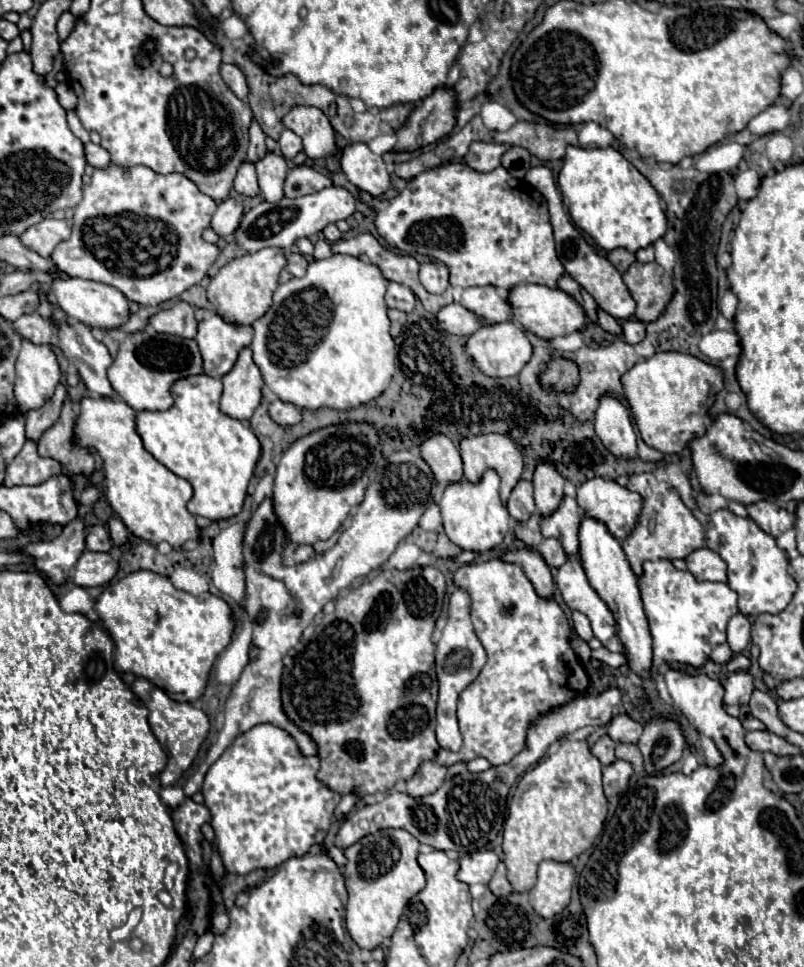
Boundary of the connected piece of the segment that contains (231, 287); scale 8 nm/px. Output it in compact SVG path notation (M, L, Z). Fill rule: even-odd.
M261 248L259 252L237 256L229 264L225 264L211 280L207 288L207 298L217 308L217 312L229 322L253 324L269 310L271 296L279 284L279 272L285 266L287 254L283 248Z

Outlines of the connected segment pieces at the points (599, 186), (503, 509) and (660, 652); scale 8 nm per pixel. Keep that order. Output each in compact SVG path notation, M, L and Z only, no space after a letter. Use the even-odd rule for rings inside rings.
M567 146L565 162L557 182L573 222L607 252L613 248L637 252L639 248L653 244L667 230L667 218L659 194L651 182L611 146Z
M495 470L483 472L479 482L467 482L465 478L449 484L443 492L443 498L439 502L441 516L443 516L443 528L449 536L451 542L461 546L463 550L473 550L473 552L485 552L495 548L497 544L503 542L511 516L507 512L507 506L501 502L499 496L499 474Z
M647 560L637 582L653 636L653 672L663 664L701 668L711 650L727 642L727 622L739 614L737 592L727 584L697 580L689 570L677 570L669 560Z

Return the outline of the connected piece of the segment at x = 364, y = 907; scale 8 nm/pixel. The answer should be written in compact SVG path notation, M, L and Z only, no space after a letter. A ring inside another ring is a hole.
M379 830L345 848L345 886L349 892L347 904L347 930L359 948L377 948L391 934L401 918L405 904L423 890L425 872L417 862L419 840L407 830Z

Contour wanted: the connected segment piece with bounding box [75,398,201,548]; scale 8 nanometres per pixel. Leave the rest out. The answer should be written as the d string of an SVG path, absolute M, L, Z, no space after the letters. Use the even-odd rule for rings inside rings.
M83 398L81 400L81 414L75 422L75 438L79 446L93 448L97 454L101 454L105 464L105 498L111 504L113 512L123 520L123 524L133 532L137 538L147 540L151 544L169 542L173 548L181 548L189 540L201 540L201 530L195 522L195 516L187 510L187 502L193 496L193 488L187 480L175 476L171 470L167 470L163 464L159 464L145 448L143 440L135 428L135 410L123 402L123 400L109 400L109 398Z

